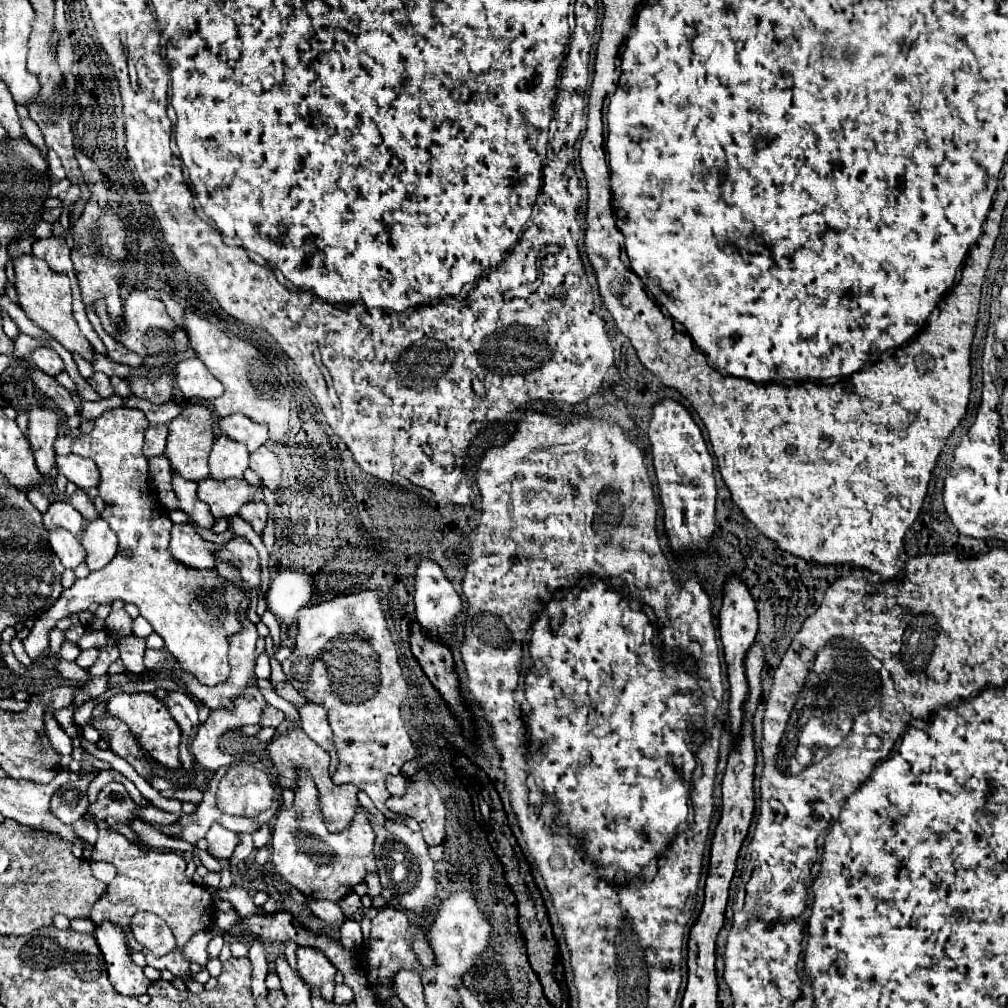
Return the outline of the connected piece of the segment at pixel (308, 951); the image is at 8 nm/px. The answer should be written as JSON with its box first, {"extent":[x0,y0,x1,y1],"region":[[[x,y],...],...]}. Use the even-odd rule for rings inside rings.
{"extent":[298,946,336,1002],"region":[[[300,946],[298,948],[298,972],[308,986],[316,986],[322,992],[322,998],[326,998],[328,1002],[334,998],[336,968],[324,956],[324,952],[310,948],[310,946]]]}

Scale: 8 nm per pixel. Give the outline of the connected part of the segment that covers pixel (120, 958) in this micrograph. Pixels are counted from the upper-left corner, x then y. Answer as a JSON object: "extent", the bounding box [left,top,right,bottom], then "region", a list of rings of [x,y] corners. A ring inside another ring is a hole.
{"extent":[94,922,150,996],"region":[[[100,922],[94,928],[94,936],[104,956],[108,978],[114,990],[124,996],[146,994],[150,980],[144,976],[142,968],[132,962],[130,948],[126,946],[126,936],[122,936],[122,928],[114,922]]]}

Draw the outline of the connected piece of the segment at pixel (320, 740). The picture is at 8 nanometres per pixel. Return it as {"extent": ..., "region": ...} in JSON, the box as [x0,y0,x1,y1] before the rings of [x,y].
{"extent":[298,704,338,776],"region":[[[304,704],[298,708],[300,712],[300,720],[302,720],[302,730],[318,744],[322,746],[328,754],[330,754],[330,776],[334,776],[334,770],[338,768],[338,756],[336,756],[336,748],[334,748],[334,740],[332,740],[332,730],[330,724],[326,720],[326,712],[322,706],[318,704]]]}

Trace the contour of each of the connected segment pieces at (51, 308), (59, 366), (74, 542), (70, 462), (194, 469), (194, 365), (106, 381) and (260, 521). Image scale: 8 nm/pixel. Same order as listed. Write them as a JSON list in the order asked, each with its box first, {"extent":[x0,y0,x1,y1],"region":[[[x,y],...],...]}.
[{"extent":[14,256,94,360],"region":[[[18,256],[14,262],[16,272],[16,292],[18,292],[18,306],[26,312],[26,316],[44,332],[48,332],[54,340],[58,340],[68,352],[82,356],[84,360],[94,360],[94,350],[90,342],[80,334],[80,328],[72,314],[72,292],[70,292],[70,278],[66,272],[54,272],[48,264],[36,256]]]},{"extent":[30,348,64,376],"region":[[[36,348],[32,354],[30,354],[30,360],[32,364],[42,370],[44,374],[48,376],[56,376],[64,370],[64,362],[62,358],[52,350],[52,348]]]},{"extent":[50,530,86,568],"region":[[[54,530],[50,532],[50,546],[56,552],[56,556],[60,558],[60,562],[64,564],[64,568],[76,568],[78,564],[84,562],[86,558],[86,550],[82,548],[82,544],[78,542],[78,538],[66,530]]]},{"extent":[56,454,100,488],"region":[[[74,454],[56,456],[56,464],[58,464],[58,470],[78,488],[96,488],[100,482],[98,466],[90,458],[82,458]]]},{"extent":[164,404,214,482],"region":[[[188,404],[170,422],[170,434],[168,434],[168,444],[166,444],[164,456],[170,460],[170,464],[176,468],[176,472],[182,478],[200,482],[200,480],[204,480],[204,478],[210,476],[208,454],[210,454],[210,448],[212,448],[212,442],[214,442],[212,424],[214,424],[212,412],[210,412],[210,408],[206,408],[202,404]]]},{"extent":[176,360,224,400],"region":[[[180,360],[176,364],[176,384],[184,398],[214,400],[224,392],[224,386],[208,372],[202,360]]]},{"extent":[90,372,114,398],"region":[[[96,372],[96,374],[94,374],[94,378],[90,380],[90,386],[92,386],[102,398],[114,396],[114,388],[110,386],[110,378],[108,378],[106,374],[102,374],[102,372]]]},{"extent":[240,502,268,534],"region":[[[266,502],[246,504],[246,506],[240,510],[240,518],[246,520],[258,534],[262,534],[264,526],[266,526],[266,520],[268,520],[268,506],[266,506]]]}]

